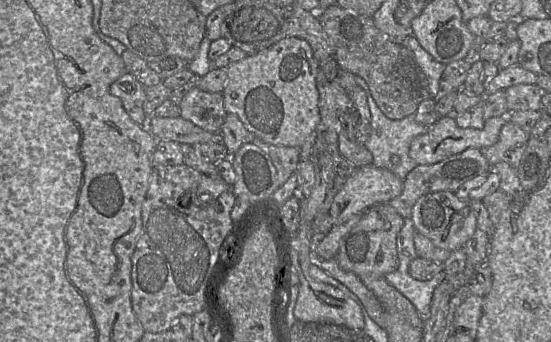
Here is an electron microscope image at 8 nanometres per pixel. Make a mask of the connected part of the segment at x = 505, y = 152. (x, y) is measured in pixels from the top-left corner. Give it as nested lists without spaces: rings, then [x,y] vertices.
[[[506,119],[500,130],[498,141],[494,145],[480,150],[492,167],[503,161],[517,169],[527,147],[529,136],[530,133],[525,132],[517,124]]]

